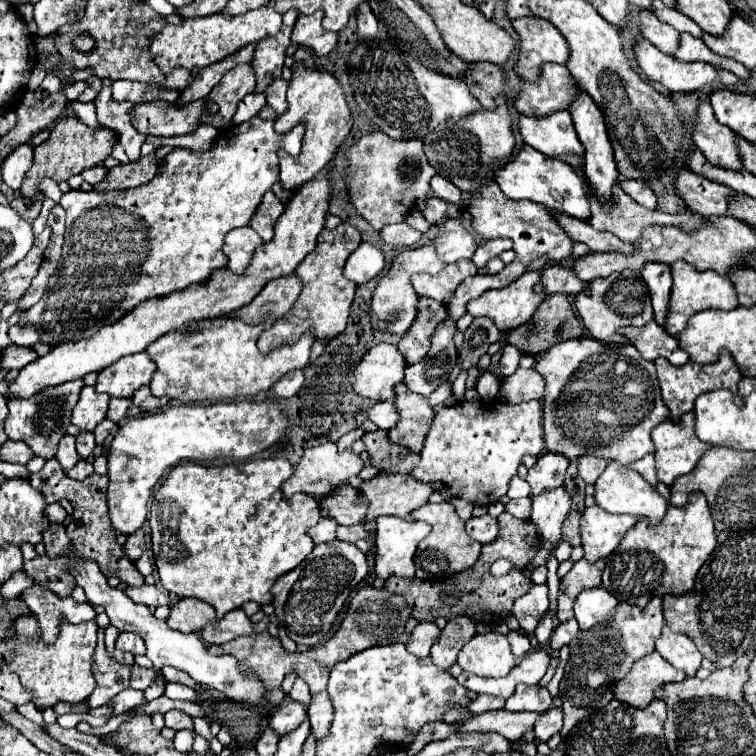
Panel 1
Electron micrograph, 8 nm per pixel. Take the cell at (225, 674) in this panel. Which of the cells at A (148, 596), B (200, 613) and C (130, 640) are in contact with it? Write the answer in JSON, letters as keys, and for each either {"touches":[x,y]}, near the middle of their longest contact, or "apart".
{"A":{"touches":[134,601]},"B":{"touches":[180,630]},"C":{"touches":[139,635]}}

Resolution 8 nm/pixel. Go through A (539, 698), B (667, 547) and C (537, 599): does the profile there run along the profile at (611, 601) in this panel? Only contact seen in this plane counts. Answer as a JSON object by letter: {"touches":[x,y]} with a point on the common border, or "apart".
{"A":"apart","B":{"touches":[611,593]},"C":"apart"}

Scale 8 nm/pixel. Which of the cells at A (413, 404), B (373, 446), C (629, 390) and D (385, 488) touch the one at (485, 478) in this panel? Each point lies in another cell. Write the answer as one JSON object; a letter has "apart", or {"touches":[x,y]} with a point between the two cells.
{"A":{"touches":[427,434]},"B":{"touches":[416,465]},"C":{"touches":[542,425]},"D":{"touches":[420,479]}}

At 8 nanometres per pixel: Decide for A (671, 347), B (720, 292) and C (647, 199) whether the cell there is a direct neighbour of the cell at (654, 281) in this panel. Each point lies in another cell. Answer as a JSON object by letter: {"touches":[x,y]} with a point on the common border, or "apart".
{"A":{"touches":[658,324]},"B":{"touches":[669,296]},"C":"apart"}

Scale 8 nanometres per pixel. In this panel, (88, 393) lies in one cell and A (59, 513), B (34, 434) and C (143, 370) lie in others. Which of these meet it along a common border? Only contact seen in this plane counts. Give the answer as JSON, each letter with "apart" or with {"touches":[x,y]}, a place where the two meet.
{"A":"apart","B":{"touches":[75,404]},"C":{"touches":[101,392]}}

